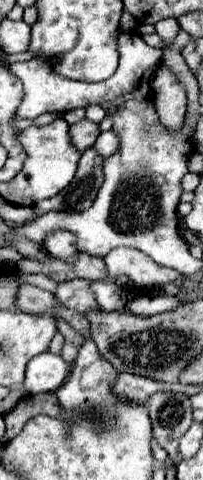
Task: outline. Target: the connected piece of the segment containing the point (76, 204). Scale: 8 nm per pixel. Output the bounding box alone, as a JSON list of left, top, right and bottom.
[35,148,103,218]

